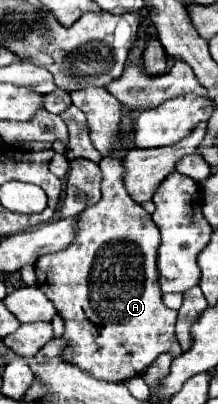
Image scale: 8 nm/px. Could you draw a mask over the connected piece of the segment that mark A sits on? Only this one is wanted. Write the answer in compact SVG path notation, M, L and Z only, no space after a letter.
M128 113L120 119L118 141L120 147L110 151L110 155L102 157L102 199L84 209L78 221L78 235L70 247L58 253L48 253L36 261L36 277L38 287L52 299L58 309L58 315L64 319L64 349L58 355L60 361L72 363L86 371L88 375L108 381L108 383L124 383L132 377L142 375L162 353L170 357L182 355L180 343L174 335L176 311L168 309L162 303L162 291L158 285L158 269L156 269L156 249L160 243L160 231L154 225L152 217L128 195L124 187L124 151L128 149L124 143L132 137L132 117Z

